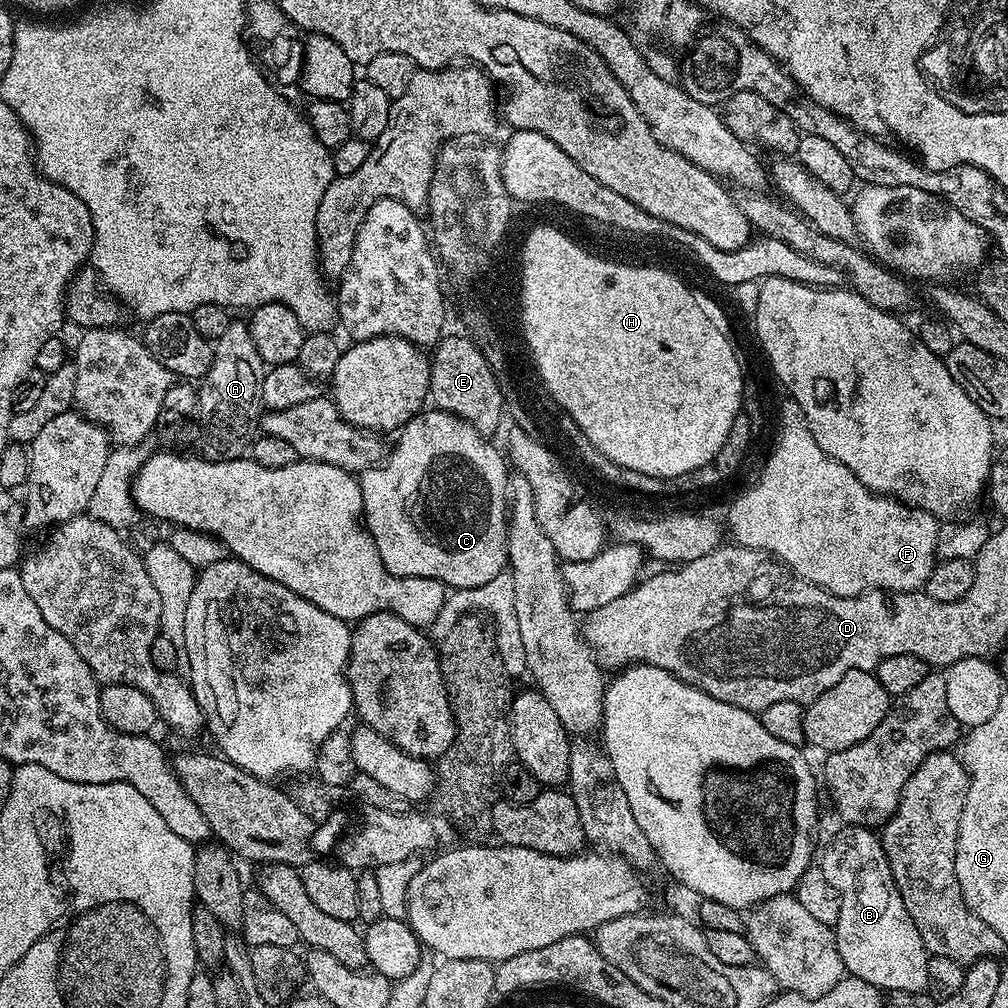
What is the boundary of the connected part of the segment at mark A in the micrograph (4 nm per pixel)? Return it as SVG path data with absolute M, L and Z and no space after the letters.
M240 318L233 319L230 326L226 326L226 330L222 333L222 338L218 338L214 342L214 351L212 354L212 361L210 362L210 370L205 374L203 380L199 381L198 391L200 394L200 422L199 425L202 429L203 439L206 441L208 439L208 452L209 457L218 460L238 460L241 459L249 451L250 445L254 439L254 431L252 432L252 424L254 428L254 421L261 415L262 403L261 403L261 390L260 384L263 382L265 376L266 365L262 357L258 354L258 346L254 346L254 338L250 334L247 323Z

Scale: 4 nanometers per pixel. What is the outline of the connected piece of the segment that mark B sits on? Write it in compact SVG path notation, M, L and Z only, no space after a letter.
M844 826L841 827L841 829L841 832L829 842L828 849L824 852L824 857L822 857L821 860L819 857L818 867L820 867L820 869L826 874L826 879L834 885L834 890L838 890L840 901L842 902L842 910L838 914L838 922L834 925L834 935L836 938L836 945L838 946L838 954L844 963L844 971L847 975L862 978L868 984L872 984L881 990L887 990L888 992L910 992L913 994L920 994L920 991L925 991L925 989L928 988L928 957L930 953L926 950L926 946L922 942L922 934L918 934L918 930L914 926L914 922L910 918L910 914L902 902L902 894L898 890L898 886L890 874L890 862L884 853L884 845L881 837L871 828Z

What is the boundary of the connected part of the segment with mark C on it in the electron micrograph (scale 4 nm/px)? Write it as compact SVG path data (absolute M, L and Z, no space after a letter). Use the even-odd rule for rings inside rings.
M421 410L417 416L410 418L404 427L399 429L395 437L396 445L391 445L385 459L381 460L375 468L367 468L359 473L358 479L362 490L362 506L364 507L364 522L369 534L372 535L374 546L382 558L384 568L392 576L417 576L418 578L434 578L441 580L449 589L472 588L485 586L500 572L505 571L508 563L508 477L510 475L506 456L491 443L489 437L484 436L474 426L464 420L452 416L449 412L439 410Z

